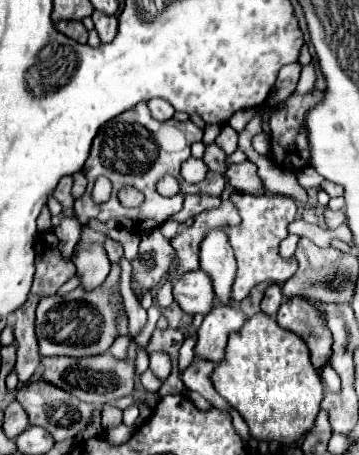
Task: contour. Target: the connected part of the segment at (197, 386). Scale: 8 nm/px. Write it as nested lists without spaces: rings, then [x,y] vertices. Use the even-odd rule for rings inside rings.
[[[195,357],[193,363],[181,373],[181,377],[183,377],[183,383],[185,383],[187,389],[201,393],[213,407],[227,411],[229,409],[229,403],[213,389],[211,381],[209,381],[209,375],[211,375],[213,367],[215,365],[211,361],[201,359],[201,357]]]

